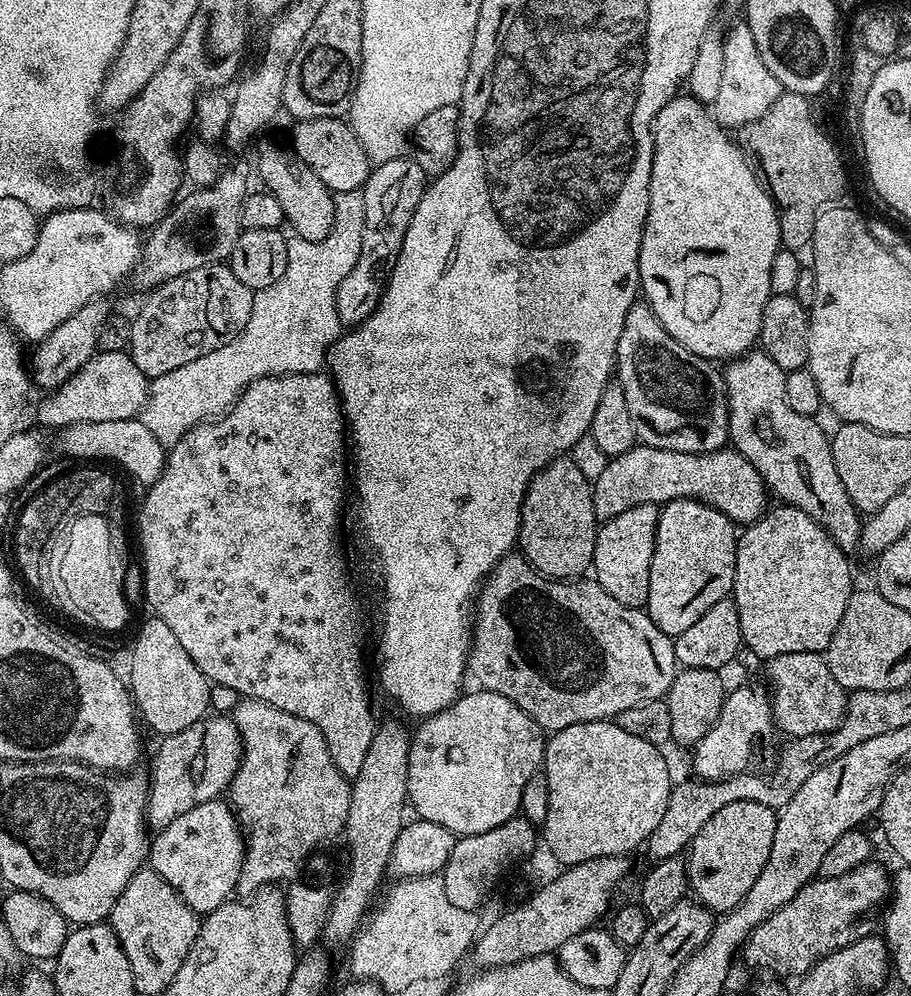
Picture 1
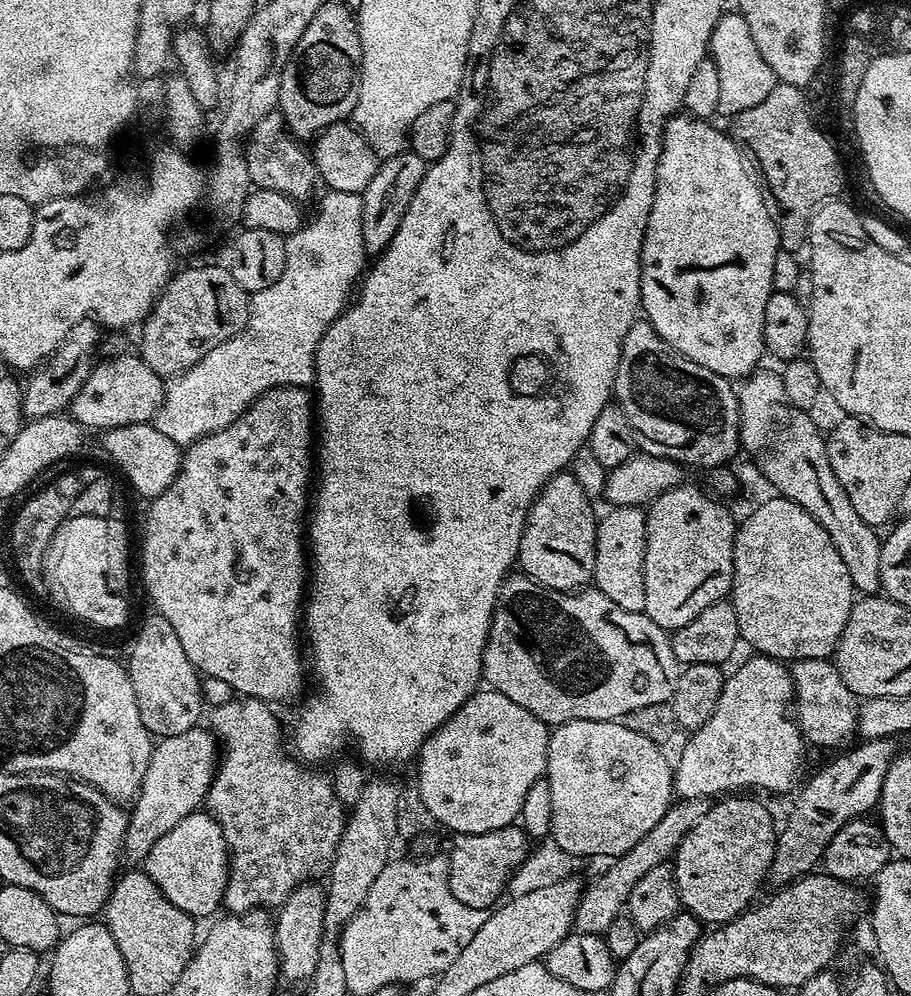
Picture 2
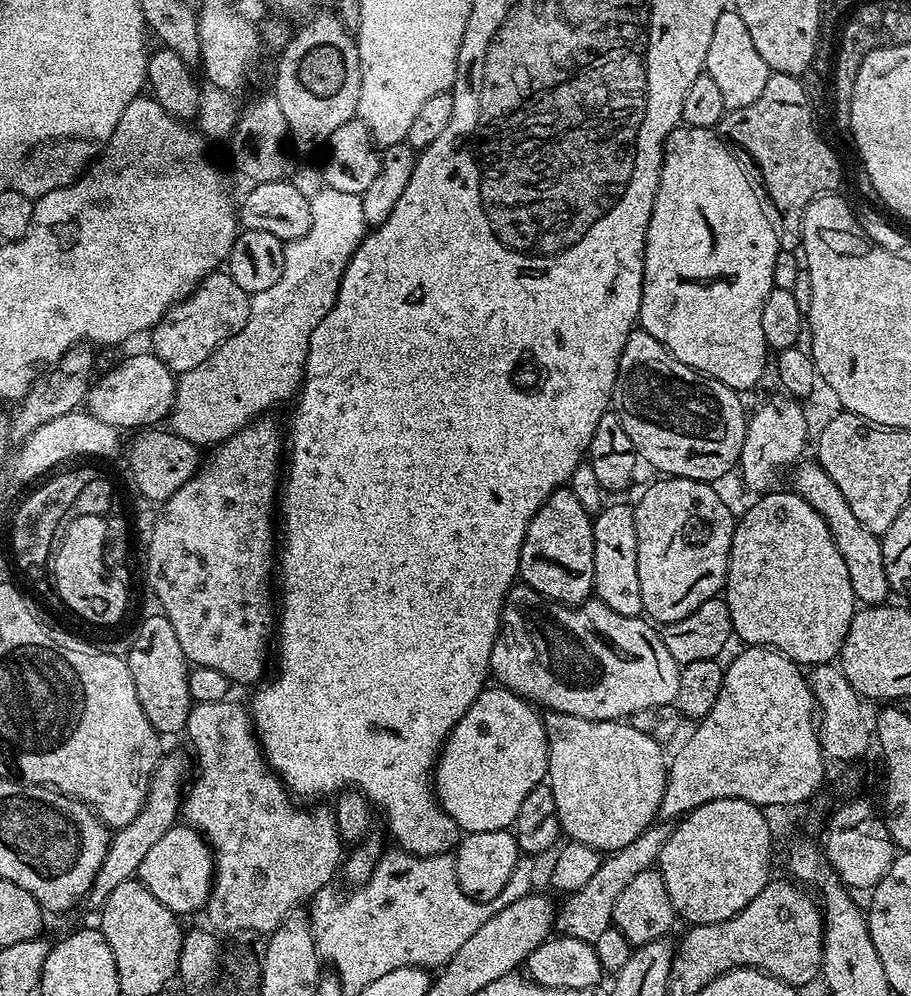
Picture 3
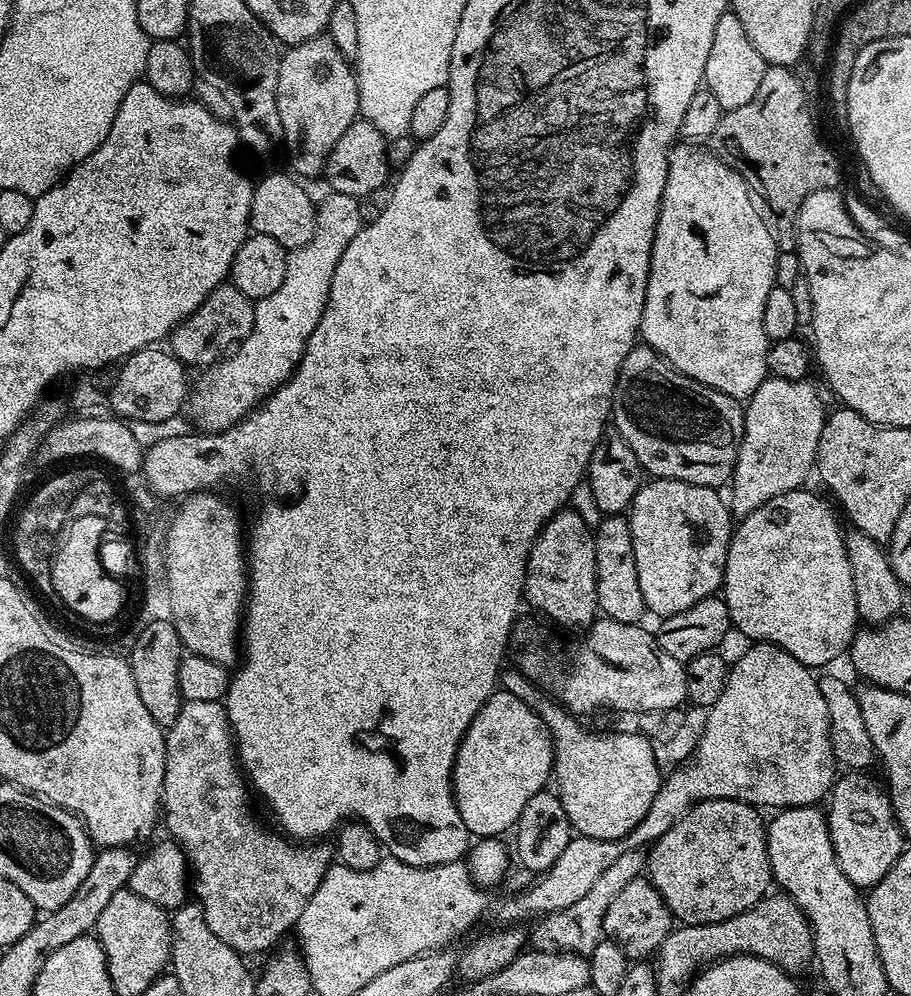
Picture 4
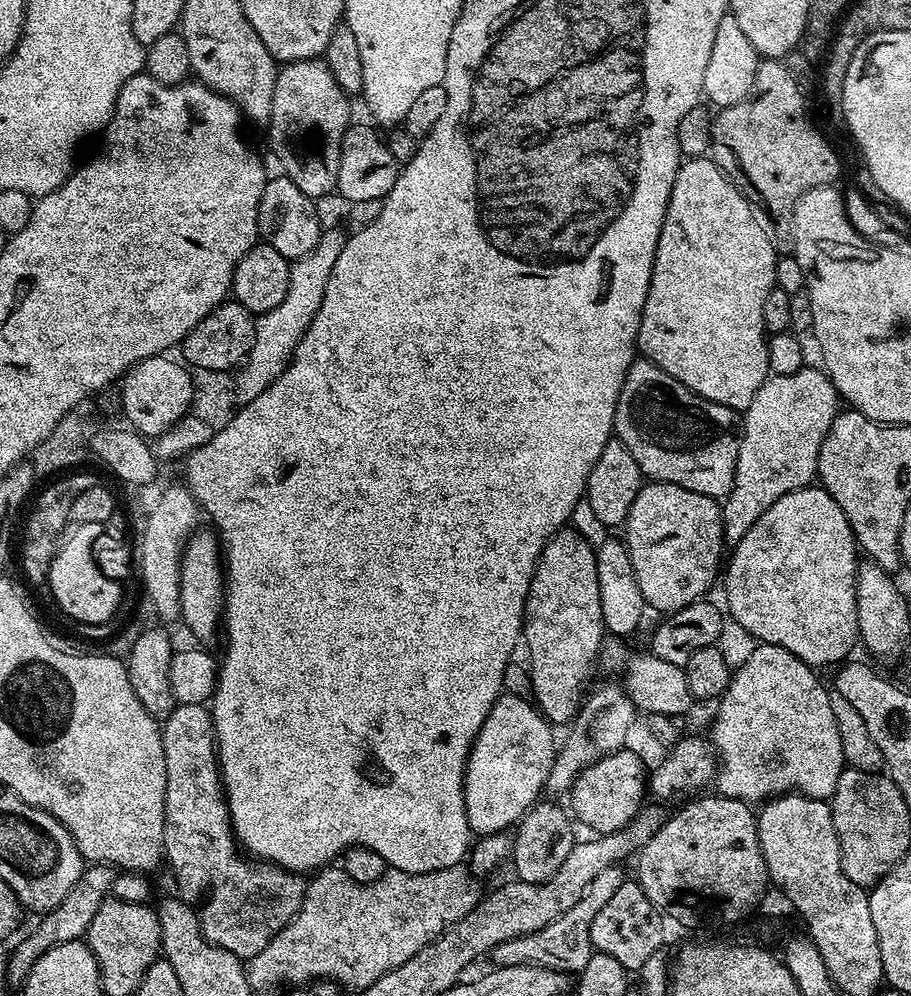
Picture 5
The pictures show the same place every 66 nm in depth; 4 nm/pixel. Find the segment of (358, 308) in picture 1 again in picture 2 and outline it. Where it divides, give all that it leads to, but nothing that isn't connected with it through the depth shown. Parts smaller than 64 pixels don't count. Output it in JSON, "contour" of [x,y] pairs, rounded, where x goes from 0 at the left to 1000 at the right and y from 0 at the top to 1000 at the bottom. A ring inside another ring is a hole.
{"contour":[[[445,151],[416,162],[406,187],[397,194],[397,243],[404,255],[416,255],[430,241],[450,207],[450,199],[465,178],[468,163],[459,155]]]}

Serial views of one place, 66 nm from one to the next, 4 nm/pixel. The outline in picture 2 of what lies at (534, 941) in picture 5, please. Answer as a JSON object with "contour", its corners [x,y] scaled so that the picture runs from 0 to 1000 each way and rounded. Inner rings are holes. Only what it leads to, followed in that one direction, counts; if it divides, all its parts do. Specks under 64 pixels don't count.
{"contour":[[[748,803],[737,806],[727,821],[719,826],[716,833],[708,838],[692,853],[675,860],[672,867],[650,889],[642,891],[637,897],[637,905],[632,911],[631,935],[643,938],[660,939],[686,915],[692,894],[700,882],[709,879],[709,873],[718,873],[718,869],[732,867],[741,860],[742,850],[749,845],[749,841],[762,829],[766,829],[766,821],[771,821],[777,815],[778,804],[774,803]]]}

